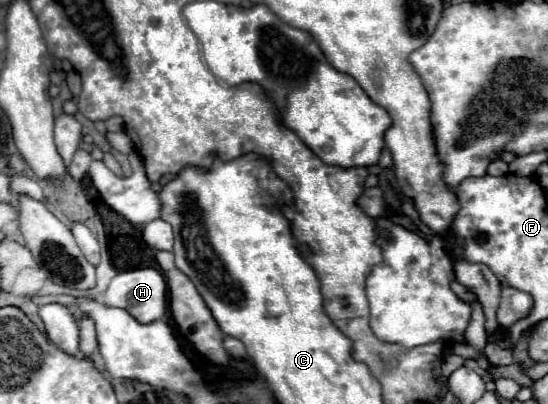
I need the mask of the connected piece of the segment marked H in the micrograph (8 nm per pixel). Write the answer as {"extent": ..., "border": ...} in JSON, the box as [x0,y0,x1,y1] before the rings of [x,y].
{"extent":[105,268,167,324],"border":[[[155,268],[121,272],[111,280],[105,304],[127,310],[141,324],[163,320],[167,318],[167,284]]]}

